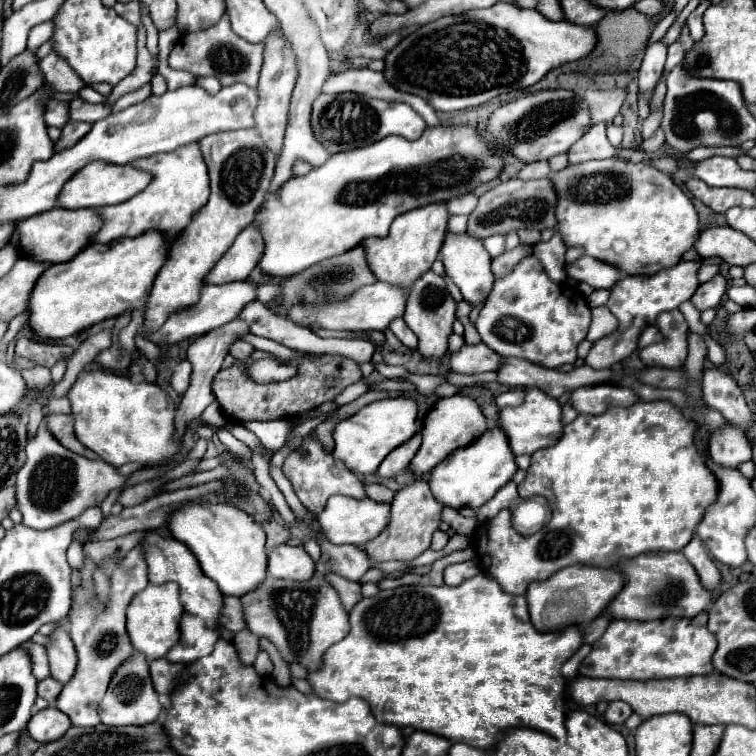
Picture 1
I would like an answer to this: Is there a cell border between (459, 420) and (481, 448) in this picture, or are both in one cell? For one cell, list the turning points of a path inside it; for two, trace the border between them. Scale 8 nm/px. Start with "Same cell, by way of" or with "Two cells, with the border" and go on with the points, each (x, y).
Two cells, with the border (430, 473), (437, 464), (440, 464), (449, 454), (452, 454), (453, 450), (472, 444), (489, 427)

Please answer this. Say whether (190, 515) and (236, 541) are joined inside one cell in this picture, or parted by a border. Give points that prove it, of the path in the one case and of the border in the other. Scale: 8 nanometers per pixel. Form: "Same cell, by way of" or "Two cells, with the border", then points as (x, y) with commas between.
Same cell, by way of (220, 543)

